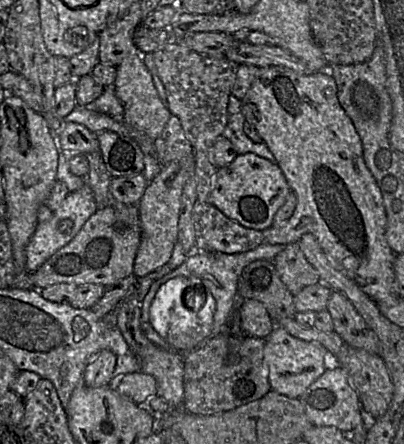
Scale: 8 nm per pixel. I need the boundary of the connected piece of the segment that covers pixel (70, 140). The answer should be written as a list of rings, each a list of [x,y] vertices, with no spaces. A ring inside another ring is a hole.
[[[65,122],[56,139],[61,151],[77,151],[80,155],[100,151],[97,133],[79,123]]]

